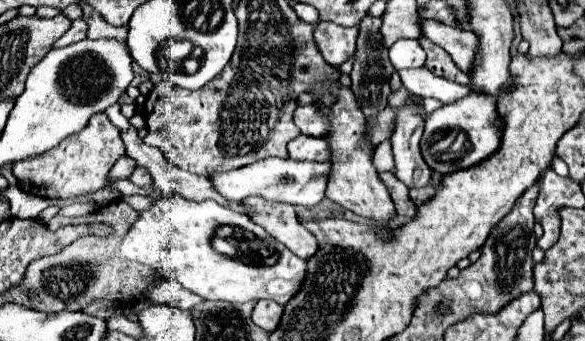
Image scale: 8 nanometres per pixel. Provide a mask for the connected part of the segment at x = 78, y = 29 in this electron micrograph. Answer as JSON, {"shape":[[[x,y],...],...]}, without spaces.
{"shape":[[[79,17],[79,19],[73,21],[71,29],[61,39],[55,41],[55,47],[65,47],[65,45],[71,45],[75,41],[81,41],[85,35],[87,35],[87,23],[85,23],[83,17]]]}

